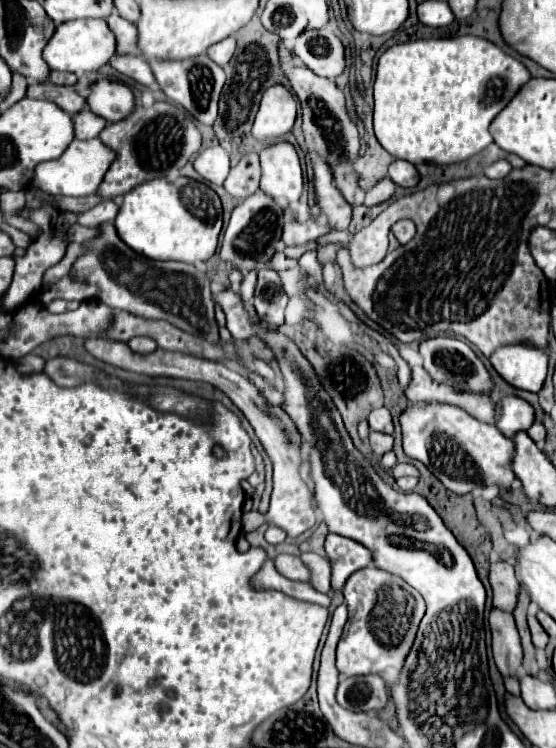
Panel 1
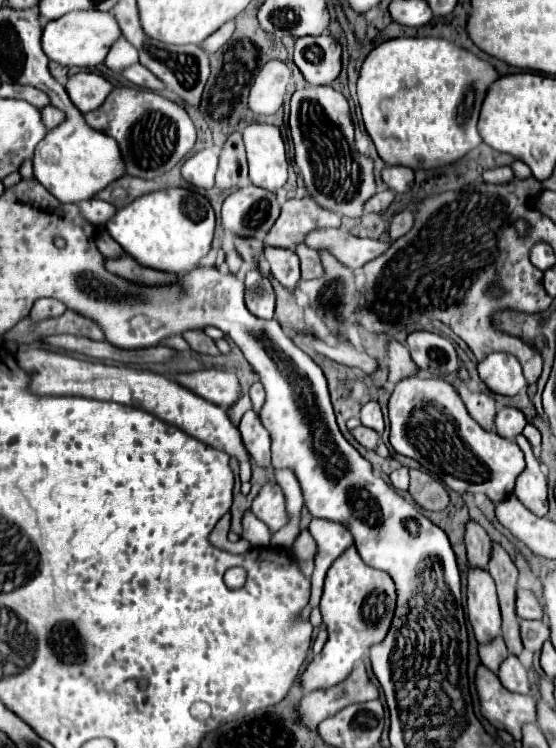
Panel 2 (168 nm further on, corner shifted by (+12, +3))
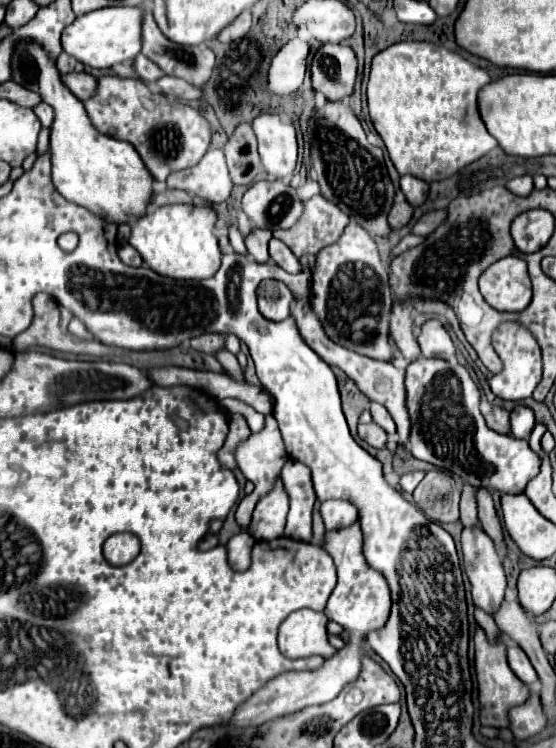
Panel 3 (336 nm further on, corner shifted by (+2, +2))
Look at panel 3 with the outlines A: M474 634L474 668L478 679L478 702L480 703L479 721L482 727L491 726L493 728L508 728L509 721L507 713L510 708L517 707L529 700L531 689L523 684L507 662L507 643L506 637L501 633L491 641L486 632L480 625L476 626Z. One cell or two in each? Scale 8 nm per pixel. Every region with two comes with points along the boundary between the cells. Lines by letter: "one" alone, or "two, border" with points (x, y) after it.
A: one

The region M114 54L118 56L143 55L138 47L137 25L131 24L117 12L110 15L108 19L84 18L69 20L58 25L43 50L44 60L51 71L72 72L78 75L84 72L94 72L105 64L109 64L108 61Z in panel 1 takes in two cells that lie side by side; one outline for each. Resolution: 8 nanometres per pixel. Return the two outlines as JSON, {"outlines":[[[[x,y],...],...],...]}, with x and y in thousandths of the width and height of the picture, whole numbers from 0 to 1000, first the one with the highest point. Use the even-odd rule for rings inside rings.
{"outlines":[[[[210,16],[192,25],[200,40],[205,41],[210,55],[209,74],[255,75],[257,71],[248,63],[246,33],[239,33],[230,27],[219,24]]],[[[151,24],[124,27],[104,33],[86,60],[79,63],[77,76],[92,95],[129,96],[142,100],[151,96],[169,96],[196,86],[194,82],[209,71],[209,47],[192,25]]]]}

